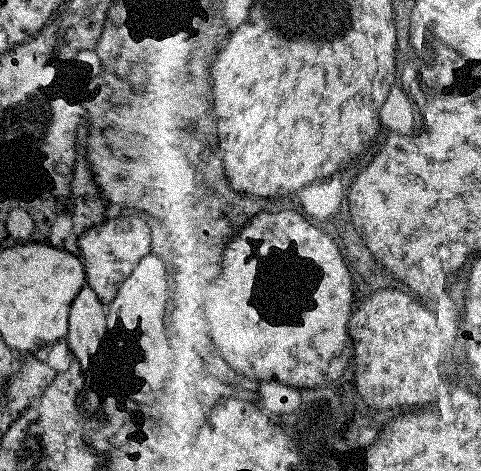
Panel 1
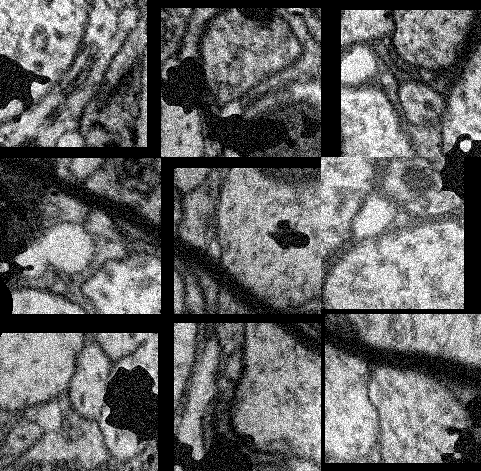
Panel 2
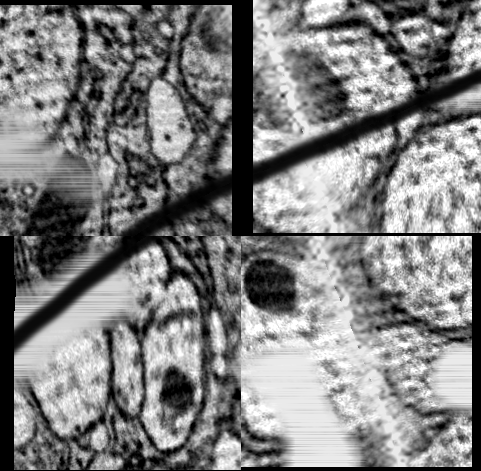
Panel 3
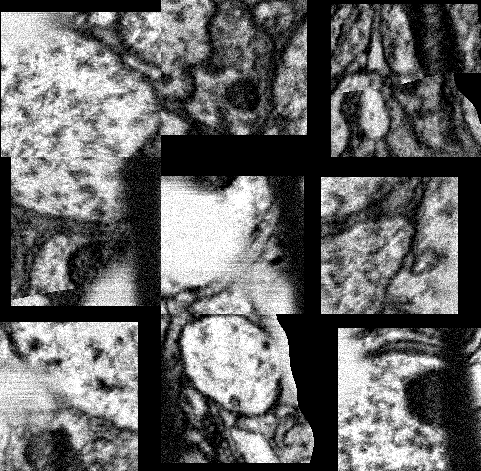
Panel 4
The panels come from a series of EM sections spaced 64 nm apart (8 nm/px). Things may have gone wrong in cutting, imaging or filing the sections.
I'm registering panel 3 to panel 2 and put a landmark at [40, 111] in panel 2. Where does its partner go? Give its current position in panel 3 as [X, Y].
[70, 133]

